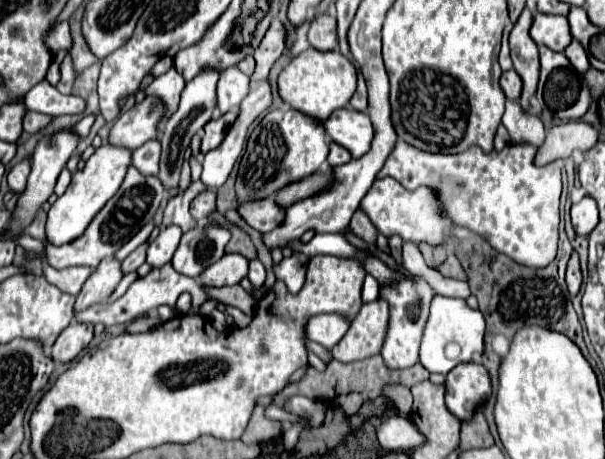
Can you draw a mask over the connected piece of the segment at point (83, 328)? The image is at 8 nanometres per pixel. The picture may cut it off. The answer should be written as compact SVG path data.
M71 323L51 347L53 361L71 363L93 339L93 325L91 323Z

